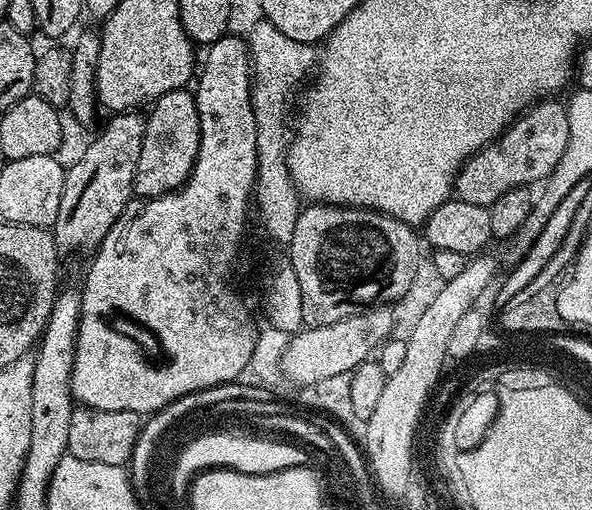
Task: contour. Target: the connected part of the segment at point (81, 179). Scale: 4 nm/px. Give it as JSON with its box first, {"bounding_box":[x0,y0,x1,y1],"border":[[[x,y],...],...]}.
{"bounding_box":[53,110,146,252],"border":[[[138,110],[121,111],[110,116],[111,120],[103,127],[103,132],[84,149],[79,160],[66,168],[61,189],[61,209],[57,209],[57,221],[53,228],[55,246],[60,252],[94,252],[99,243],[113,229],[117,217],[127,208],[135,195],[135,174],[137,161],[141,158],[141,141],[145,141],[146,118]]]}

